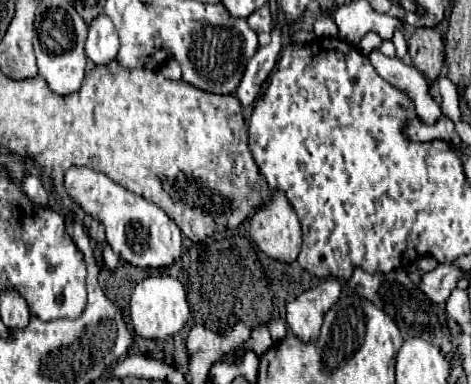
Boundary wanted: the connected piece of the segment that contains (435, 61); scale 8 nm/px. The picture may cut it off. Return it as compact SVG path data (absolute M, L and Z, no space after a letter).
M447 21L439 27L417 27L407 39L411 63L427 77L437 79L445 61L445 29Z

